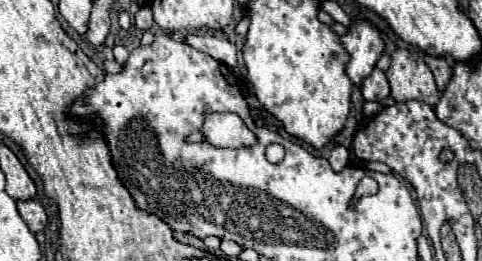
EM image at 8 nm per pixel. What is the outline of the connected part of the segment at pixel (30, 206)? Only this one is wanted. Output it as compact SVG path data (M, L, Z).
M27 200L27 202L17 202L17 208L19 208L19 214L21 218L27 222L29 230L31 232L41 232L47 224L47 214L43 210L43 206L35 200Z

